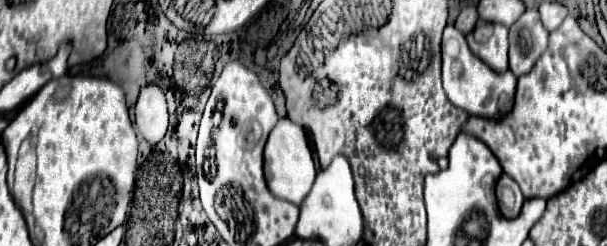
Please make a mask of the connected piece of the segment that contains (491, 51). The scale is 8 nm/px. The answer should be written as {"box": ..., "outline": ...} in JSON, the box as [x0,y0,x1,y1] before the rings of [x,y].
{"box":[468,22,508,72],"outline":[[[478,22],[468,36],[470,50],[496,72],[508,70],[508,28],[502,24]]]}

